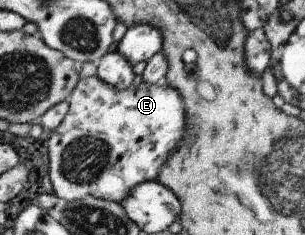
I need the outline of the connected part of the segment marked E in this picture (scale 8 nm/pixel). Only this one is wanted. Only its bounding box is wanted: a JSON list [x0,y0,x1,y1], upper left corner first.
[45,75,186,202]

